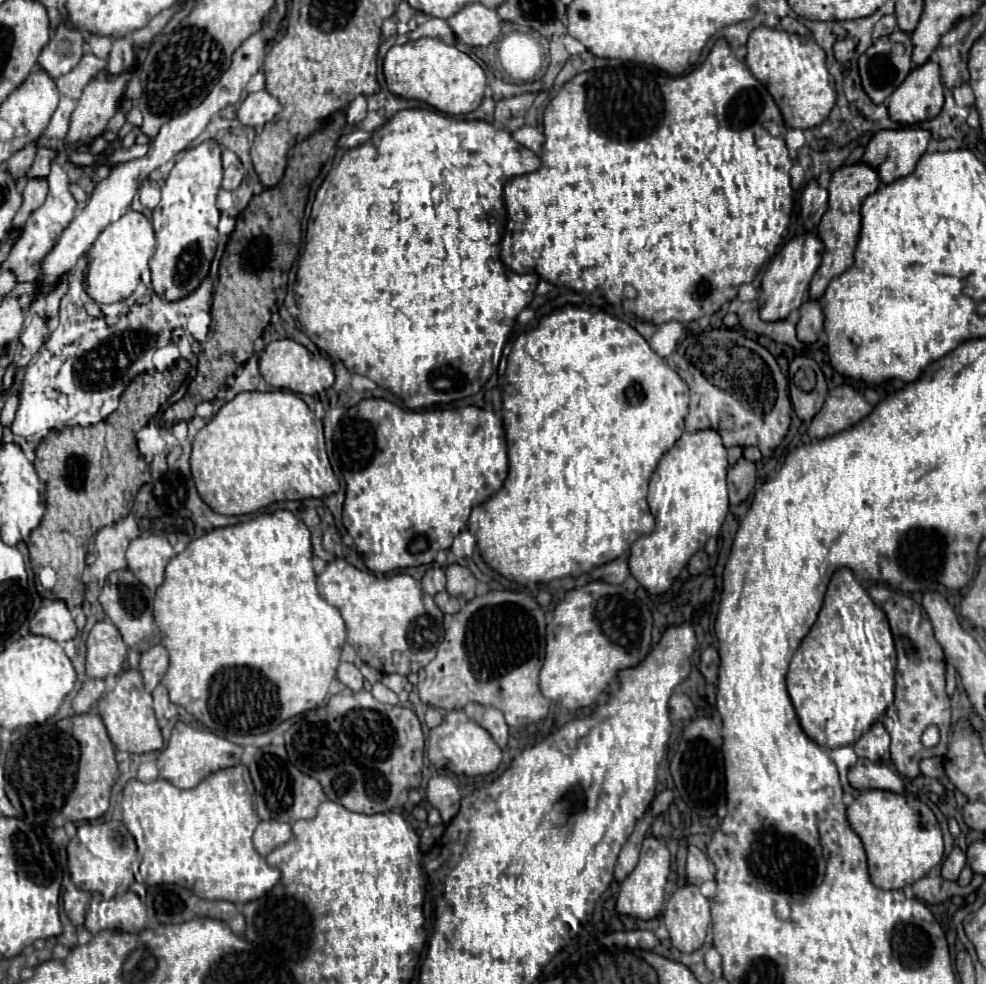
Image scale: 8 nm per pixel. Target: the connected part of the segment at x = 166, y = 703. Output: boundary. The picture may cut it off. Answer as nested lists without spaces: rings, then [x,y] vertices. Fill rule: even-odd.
[[[158,685],[152,691],[152,697],[154,697],[154,711],[156,711],[156,717],[160,723],[178,715],[178,707],[168,699],[168,691],[164,685]]]

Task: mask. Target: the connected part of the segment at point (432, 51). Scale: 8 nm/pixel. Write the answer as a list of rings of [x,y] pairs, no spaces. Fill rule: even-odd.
[[[422,37],[414,45],[394,45],[384,57],[384,77],[388,91],[404,99],[424,101],[448,115],[466,115],[478,109],[487,88],[486,75],[482,67],[468,57],[472,53],[470,45],[456,43],[456,47],[432,37]]]

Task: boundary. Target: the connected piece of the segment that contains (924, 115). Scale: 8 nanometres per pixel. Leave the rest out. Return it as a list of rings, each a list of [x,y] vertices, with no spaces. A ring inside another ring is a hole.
[[[926,61],[922,67],[916,67],[910,71],[910,75],[904,79],[904,83],[890,95],[888,111],[890,117],[902,125],[914,125],[924,119],[932,119],[940,113],[944,105],[944,85],[940,79],[940,67],[936,61]]]

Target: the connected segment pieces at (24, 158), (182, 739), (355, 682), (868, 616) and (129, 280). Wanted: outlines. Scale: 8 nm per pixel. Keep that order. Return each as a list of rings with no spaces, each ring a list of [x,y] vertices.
[[[30,143],[30,145],[26,145],[24,149],[16,151],[16,153],[8,159],[8,163],[6,163],[8,173],[10,173],[14,179],[24,177],[26,171],[30,169],[32,161],[34,161],[34,155],[36,155],[36,145],[34,145],[34,143]]]
[[[178,721],[172,729],[170,741],[166,745],[166,749],[160,753],[158,757],[158,769],[160,769],[160,777],[170,781],[172,785],[180,787],[180,789],[192,789],[196,787],[202,779],[206,779],[206,775],[220,771],[220,769],[228,769],[228,767],[236,767],[242,763],[242,745],[236,745],[224,737],[218,737],[212,731],[204,731],[204,729],[194,729],[190,723],[182,723]]]
[[[340,663],[336,677],[340,679],[340,683],[344,683],[344,685],[346,685],[348,689],[352,689],[352,691],[360,691],[360,689],[362,689],[364,677],[362,677],[362,673],[358,671],[358,667],[352,665],[352,663]]]
[[[848,567],[838,569],[828,585],[826,599],[816,625],[800,643],[788,668],[787,691],[796,709],[800,727],[812,741],[816,741],[822,747],[836,749],[842,745],[856,743],[892,703],[894,673],[896,673],[896,649],[884,611],[876,607],[876,603],[870,599],[868,592]]]
[[[128,211],[116,223],[110,223],[94,241],[88,251],[86,291],[96,303],[118,303],[134,293],[140,283],[140,275],[148,269],[148,261],[154,253],[156,239],[150,221],[136,211]]]

